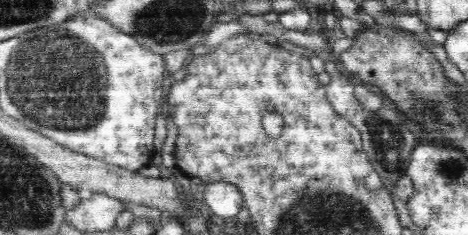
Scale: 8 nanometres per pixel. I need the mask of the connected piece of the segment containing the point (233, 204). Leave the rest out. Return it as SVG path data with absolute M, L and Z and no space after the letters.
M229 182L206 183L201 190L209 210L221 218L234 218L245 206L240 190Z

